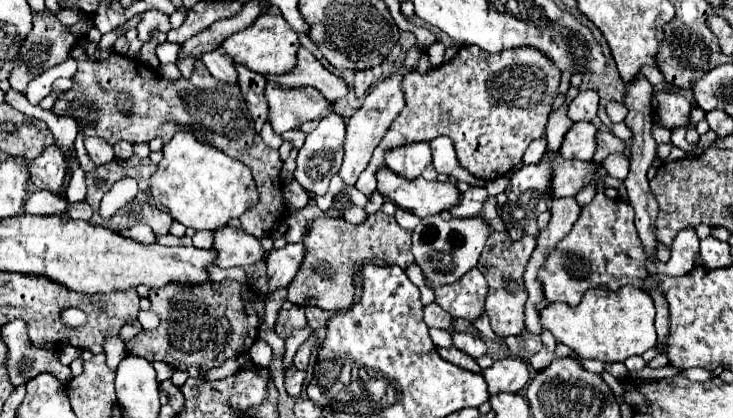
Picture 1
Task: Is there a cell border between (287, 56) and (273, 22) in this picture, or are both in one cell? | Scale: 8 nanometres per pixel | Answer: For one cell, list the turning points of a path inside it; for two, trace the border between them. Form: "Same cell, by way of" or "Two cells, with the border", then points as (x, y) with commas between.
Same cell, by way of (281, 37)

